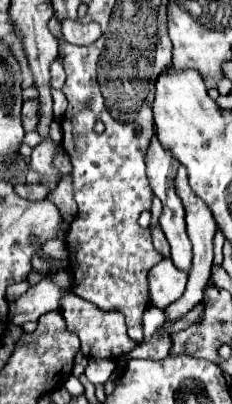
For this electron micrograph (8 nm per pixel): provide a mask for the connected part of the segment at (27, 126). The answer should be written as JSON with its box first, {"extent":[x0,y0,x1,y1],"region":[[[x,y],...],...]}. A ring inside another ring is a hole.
{"extent":[22,99,38,131],"region":[[[32,99],[22,105],[24,131],[32,131],[36,127],[36,123],[38,123],[38,99]]]}

